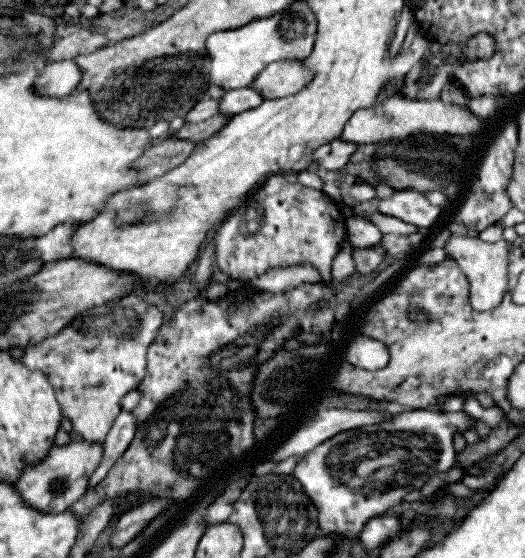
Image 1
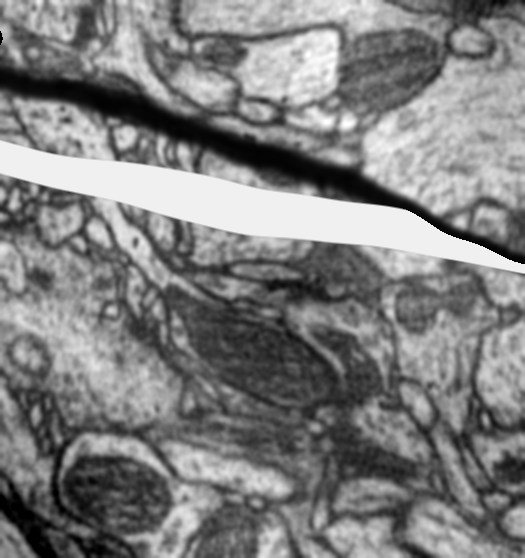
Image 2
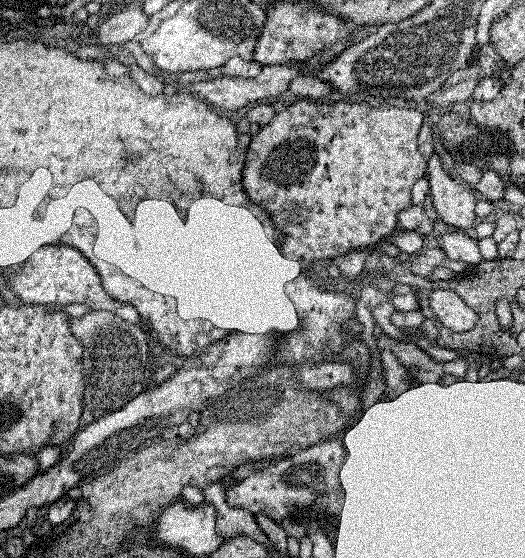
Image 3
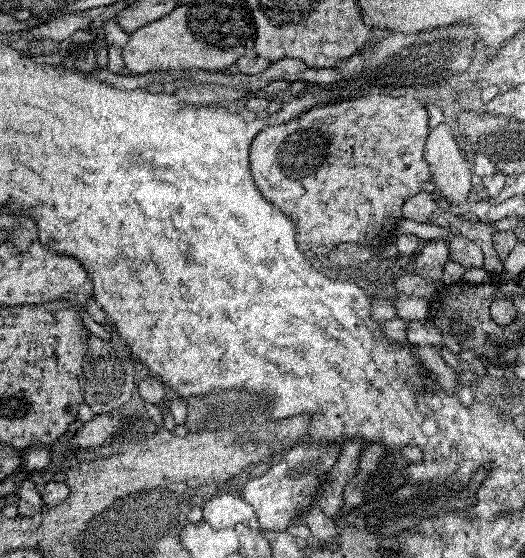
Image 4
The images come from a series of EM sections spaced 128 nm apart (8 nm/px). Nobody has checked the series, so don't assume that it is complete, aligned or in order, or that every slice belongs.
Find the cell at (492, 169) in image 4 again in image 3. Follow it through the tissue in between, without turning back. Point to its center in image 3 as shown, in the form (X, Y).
(472, 175)

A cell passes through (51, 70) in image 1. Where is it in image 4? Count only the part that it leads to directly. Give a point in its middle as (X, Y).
(161, 2)

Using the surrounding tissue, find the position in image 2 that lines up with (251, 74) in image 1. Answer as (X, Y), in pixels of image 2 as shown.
(271, 90)

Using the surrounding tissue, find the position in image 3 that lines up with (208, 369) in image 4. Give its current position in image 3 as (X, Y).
(222, 354)

